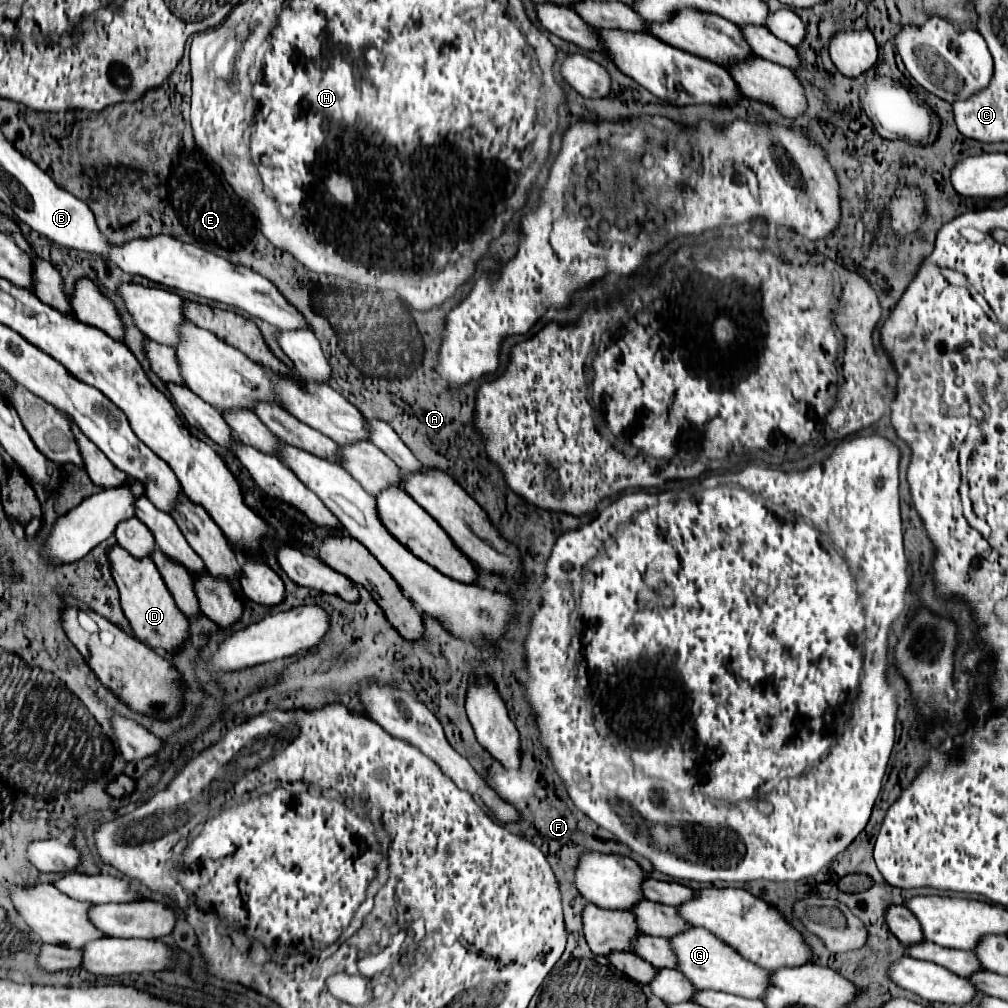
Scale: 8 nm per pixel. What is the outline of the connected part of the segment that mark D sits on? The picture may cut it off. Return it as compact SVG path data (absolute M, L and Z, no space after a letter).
M119 545L109 549L109 559L111 559L111 573L121 593L121 609L131 623L133 635L145 641L153 649L163 649L167 653L179 653L189 639L189 621L177 609L173 597L169 595L169 589L165 587L165 581L157 565L153 565L151 559L131 557Z

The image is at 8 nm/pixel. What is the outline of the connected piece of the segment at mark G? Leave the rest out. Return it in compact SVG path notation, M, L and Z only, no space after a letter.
M689 929L673 939L669 939L673 945L677 957L679 957L679 971L685 973L687 979L695 983L697 989L717 989L723 993L733 993L749 999L761 999L761 989L765 989L765 973L769 969L761 969L759 965L753 965L751 961L745 961L741 953L735 953L735 949L729 949L725 941L719 937L713 937L707 929Z

